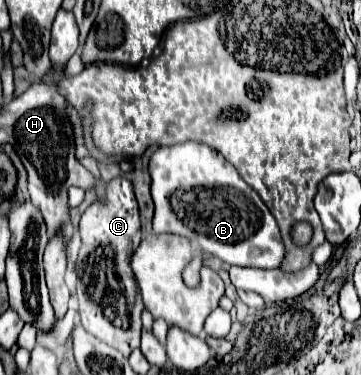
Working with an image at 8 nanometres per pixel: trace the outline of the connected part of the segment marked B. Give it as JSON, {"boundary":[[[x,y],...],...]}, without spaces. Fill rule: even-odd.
{"boundary":[[[187,141],[159,147],[149,161],[151,197],[155,203],[153,231],[177,233],[191,239],[201,251],[229,265],[279,269],[285,263],[285,245],[275,217],[237,173],[233,165],[205,143]]]}

